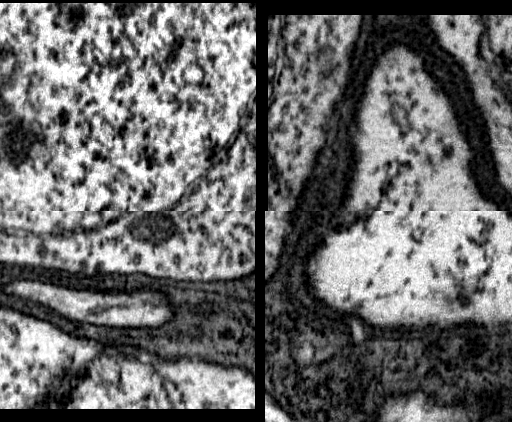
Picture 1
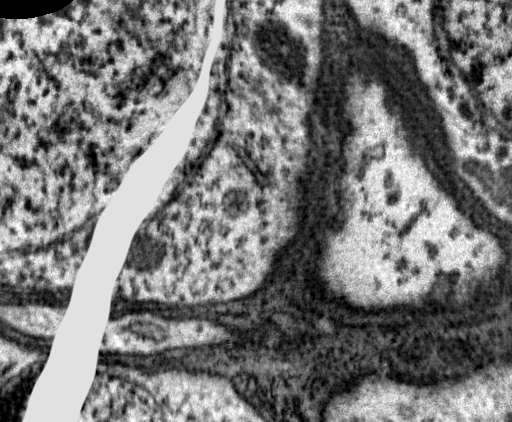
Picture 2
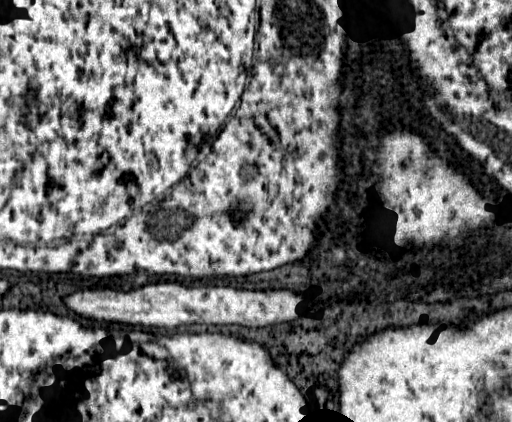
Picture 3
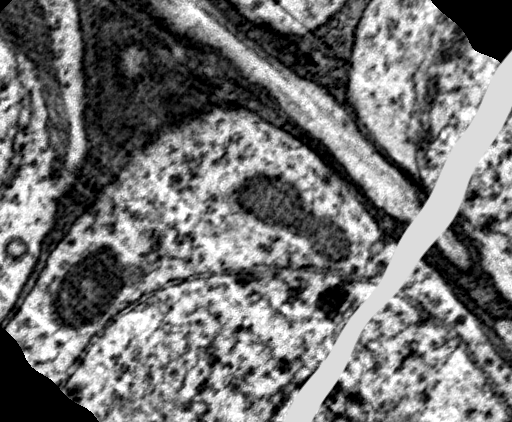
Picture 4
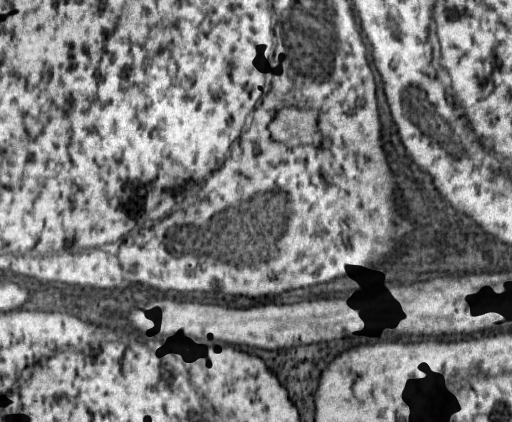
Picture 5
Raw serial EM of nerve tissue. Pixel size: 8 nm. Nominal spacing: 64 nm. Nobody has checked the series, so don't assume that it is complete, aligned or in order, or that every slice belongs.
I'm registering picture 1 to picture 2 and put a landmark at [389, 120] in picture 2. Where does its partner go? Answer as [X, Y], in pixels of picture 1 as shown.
[419, 131]

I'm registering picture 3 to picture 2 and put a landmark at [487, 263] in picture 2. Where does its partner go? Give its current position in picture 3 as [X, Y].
[507, 229]

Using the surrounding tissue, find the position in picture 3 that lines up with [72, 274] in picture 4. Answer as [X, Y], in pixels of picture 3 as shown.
[320, 16]

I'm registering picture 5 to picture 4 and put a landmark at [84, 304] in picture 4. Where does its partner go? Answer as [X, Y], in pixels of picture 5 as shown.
[304, 29]

